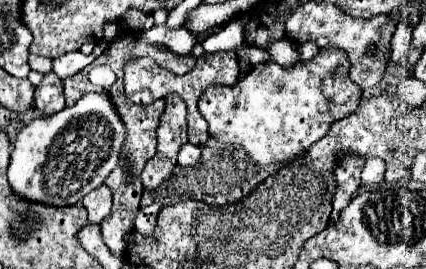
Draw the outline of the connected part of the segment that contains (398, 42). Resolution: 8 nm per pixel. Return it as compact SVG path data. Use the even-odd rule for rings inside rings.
M399 22L397 30L395 30L395 36L393 36L393 42L391 42L391 60L393 62L399 62L401 58L405 58L407 54L407 48L409 48L409 24L405 22Z

